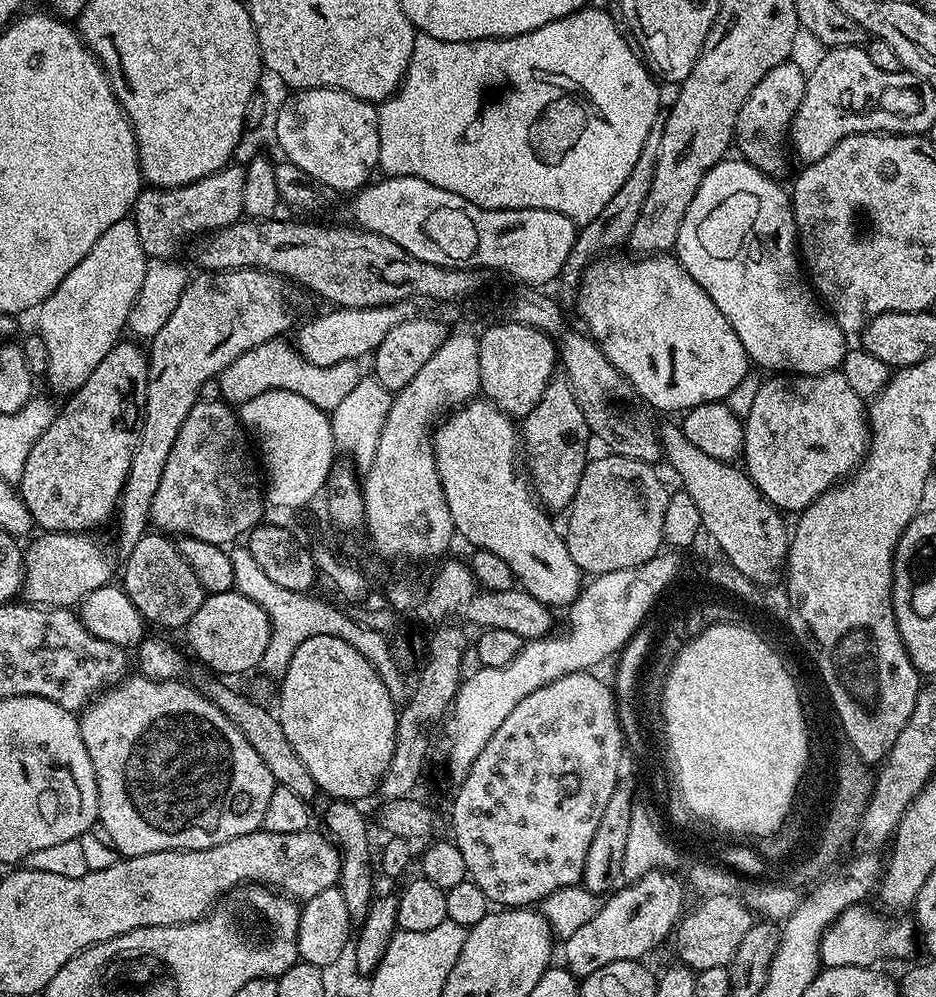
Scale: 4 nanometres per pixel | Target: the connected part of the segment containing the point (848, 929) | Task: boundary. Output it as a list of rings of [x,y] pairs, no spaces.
[[[867,903],[850,906],[828,926],[820,939],[820,963],[824,968],[862,966],[871,968],[879,960],[904,960],[918,948],[918,925],[908,914],[879,916]]]

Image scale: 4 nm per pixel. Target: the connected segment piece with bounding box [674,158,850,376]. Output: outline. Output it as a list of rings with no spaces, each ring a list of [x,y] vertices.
[[[732,159],[721,160],[702,178],[702,186],[698,186],[698,194],[694,194],[694,202],[690,202],[686,218],[682,218],[674,255],[690,278],[694,278],[694,282],[714,298],[714,306],[726,314],[726,322],[734,326],[734,334],[738,334],[753,365],[761,364],[772,374],[797,376],[837,371],[848,353],[849,337],[805,283],[806,276],[798,255],[796,215],[792,213],[789,193],[785,189],[783,192],[773,177],[747,160]]]

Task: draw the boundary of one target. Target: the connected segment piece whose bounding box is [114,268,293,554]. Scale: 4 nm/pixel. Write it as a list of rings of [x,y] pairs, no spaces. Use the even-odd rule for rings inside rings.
[[[239,268],[225,272],[201,271],[199,275],[193,275],[189,279],[174,314],[170,314],[166,326],[162,326],[162,330],[158,330],[158,334],[151,337],[152,349],[149,347],[146,352],[148,381],[142,434],[134,450],[134,458],[130,462],[130,474],[124,483],[124,495],[120,497],[114,513],[116,540],[120,543],[121,553],[124,554],[134,550],[134,546],[138,546],[138,542],[149,531],[150,506],[154,500],[154,493],[158,490],[158,482],[162,482],[166,458],[170,458],[170,450],[174,450],[174,438],[178,438],[178,430],[182,430],[186,414],[190,414],[196,401],[201,399],[200,387],[207,380],[215,381],[238,357],[246,354],[246,350],[254,350],[254,346],[262,346],[267,340],[283,337],[284,331],[288,327],[293,327],[292,304],[288,301],[290,284],[285,277],[257,268]]]

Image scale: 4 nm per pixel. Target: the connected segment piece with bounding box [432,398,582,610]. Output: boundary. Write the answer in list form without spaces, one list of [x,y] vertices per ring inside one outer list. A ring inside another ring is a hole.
[[[477,398],[455,409],[440,423],[435,425],[432,433],[432,449],[438,466],[438,478],[446,494],[446,506],[450,506],[455,535],[459,539],[461,536],[462,539],[469,540],[473,549],[498,554],[498,558],[502,558],[502,562],[510,566],[513,581],[531,596],[538,598],[538,602],[547,604],[553,610],[567,609],[581,590],[582,573],[574,558],[570,558],[570,550],[561,529],[552,525],[553,517],[536,499],[529,481],[522,472],[520,477],[520,472],[516,469],[518,428],[513,417],[507,416],[495,404]]]

